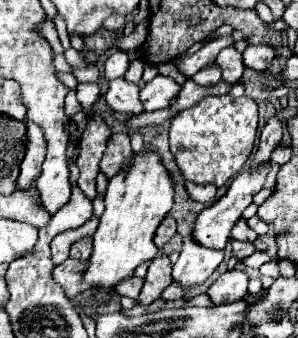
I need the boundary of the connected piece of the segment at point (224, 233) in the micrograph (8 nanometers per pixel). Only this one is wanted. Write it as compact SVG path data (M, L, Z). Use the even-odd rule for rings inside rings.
M271 160L259 164L257 168L249 168L249 170L241 172L241 174L237 174L237 178L231 182L227 194L225 194L223 198L219 198L213 206L205 208L205 210L197 216L197 220L195 220L195 228L193 228L193 236L195 236L195 240L197 240L199 244L207 246L207 248L223 250L225 244L227 244L227 240L229 240L229 232L231 232L233 224L241 218L243 210L253 202L253 196L263 188L263 184L265 184L269 172L271 172Z

